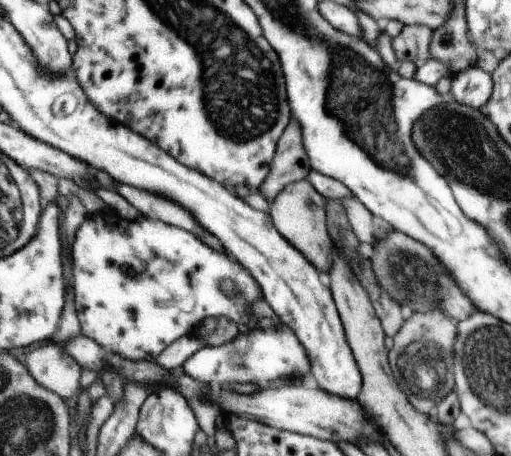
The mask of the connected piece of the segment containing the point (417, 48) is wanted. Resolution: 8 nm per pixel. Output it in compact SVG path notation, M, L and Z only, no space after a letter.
M405 24L398 37L392 39L392 49L400 61L424 61L431 59L430 44L433 30L427 25Z

